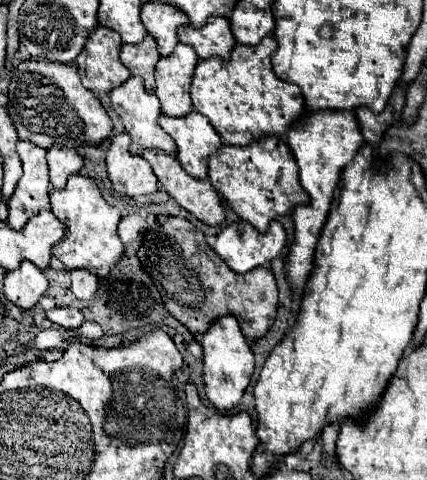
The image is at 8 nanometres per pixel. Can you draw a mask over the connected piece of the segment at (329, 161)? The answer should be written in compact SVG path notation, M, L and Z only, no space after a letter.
M317 111L305 117L305 121L299 123L297 129L291 129L287 133L287 143L295 155L295 161L299 165L299 179L305 191L309 193L307 205L297 205L293 209L293 223L295 223L295 239L289 247L287 259L285 259L285 275L289 281L289 287L293 291L293 299L299 301L305 283L313 269L315 259L315 245L321 235L321 229L327 221L333 191L341 179L341 171L353 161L357 151L363 147L363 135L359 131L357 119L353 111Z

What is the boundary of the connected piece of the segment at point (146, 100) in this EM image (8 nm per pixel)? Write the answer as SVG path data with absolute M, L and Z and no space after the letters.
M129 77L125 83L121 83L119 87L115 87L111 93L111 105L117 111L117 115L121 117L125 131L131 137L131 145L129 151L133 155L141 155L145 149L157 149L157 151L165 151L165 153L175 153L177 147L173 143L173 139L161 129L161 125L157 123L159 115L161 115L161 107L159 107L159 99L153 93L147 93L143 87L143 79L141 77Z

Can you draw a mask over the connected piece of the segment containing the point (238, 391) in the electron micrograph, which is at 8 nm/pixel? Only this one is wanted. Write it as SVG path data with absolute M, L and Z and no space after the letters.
M225 315L217 319L217 323L209 327L209 331L203 333L201 345L203 345L203 377L207 399L219 411L229 411L241 401L255 371L255 357L249 347L249 341L243 337L237 319L233 319L233 315Z

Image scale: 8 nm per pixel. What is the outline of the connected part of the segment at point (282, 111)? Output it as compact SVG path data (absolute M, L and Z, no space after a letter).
M273 37L259 45L235 43L231 59L201 59L191 83L193 107L205 115L227 145L249 145L263 133L285 133L303 113L303 95L297 85L275 77L271 53L277 49Z

